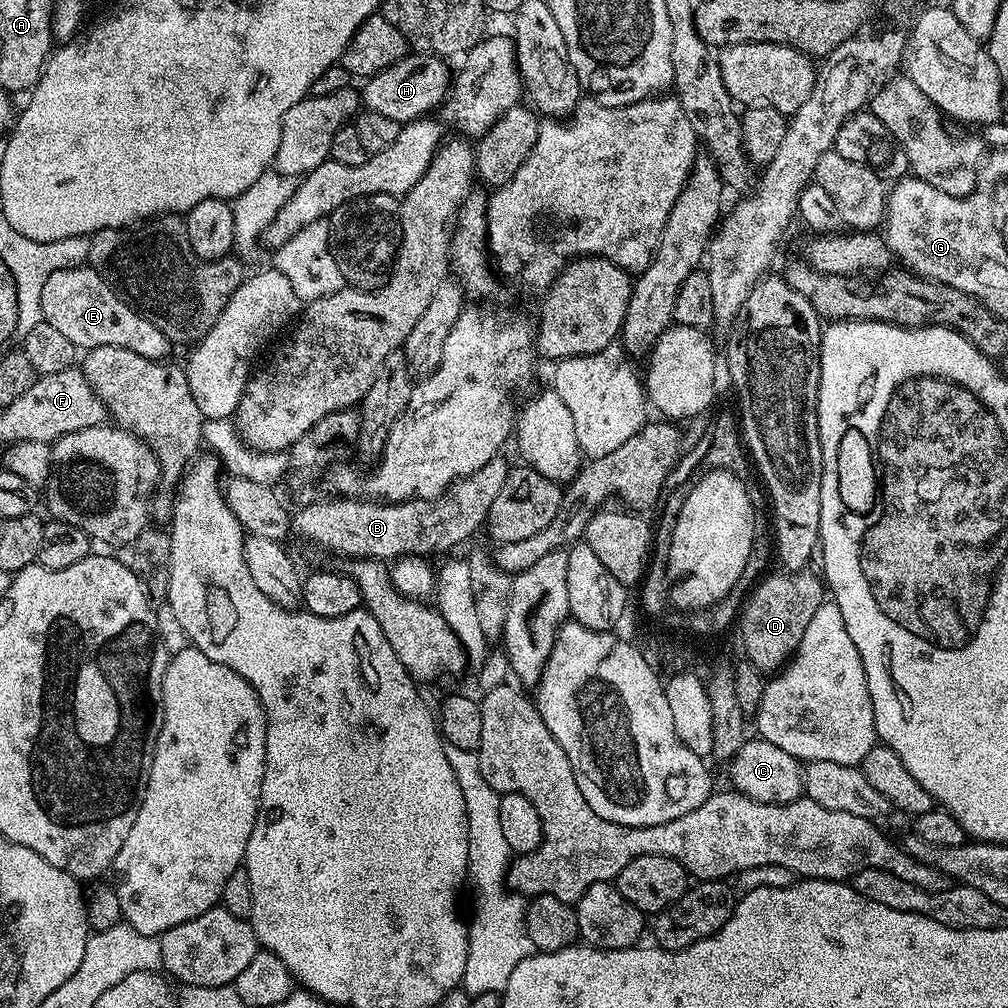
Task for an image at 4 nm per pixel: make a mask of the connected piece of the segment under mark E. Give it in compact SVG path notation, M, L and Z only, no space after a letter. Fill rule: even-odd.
M77 266L54 270L42 286L40 315L43 323L55 326L61 334L66 334L77 349L87 350L98 346L122 346L134 350L151 360L163 361L170 348L170 342L158 326L141 316L108 281L100 277L91 266Z

